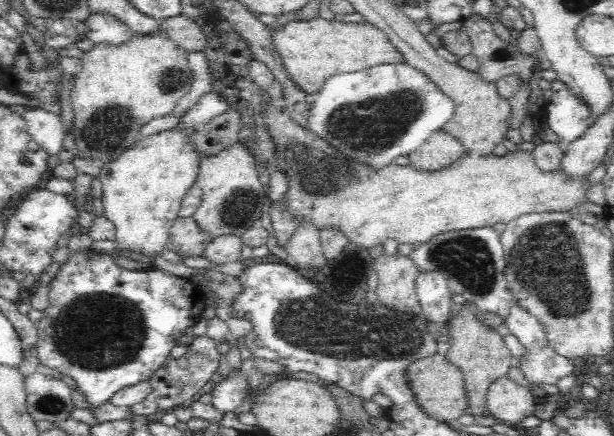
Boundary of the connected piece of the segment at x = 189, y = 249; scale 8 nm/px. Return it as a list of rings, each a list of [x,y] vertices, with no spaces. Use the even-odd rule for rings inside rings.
[[[177,217],[171,227],[165,248],[181,252],[181,257],[200,256],[200,252],[213,238],[201,232],[191,217]]]

